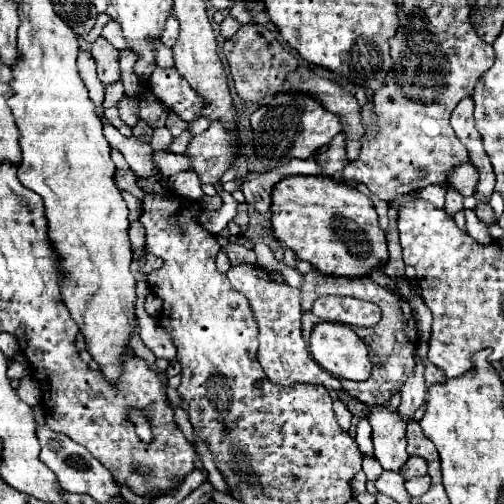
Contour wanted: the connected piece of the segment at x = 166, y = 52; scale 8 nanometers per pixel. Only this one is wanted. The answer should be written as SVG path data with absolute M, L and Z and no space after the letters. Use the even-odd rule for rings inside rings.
M158 40L158 42L156 42L156 46L154 46L154 50L156 50L156 64L158 64L160 68L166 68L166 66L174 66L172 50L170 50L168 46L164 46L164 44Z

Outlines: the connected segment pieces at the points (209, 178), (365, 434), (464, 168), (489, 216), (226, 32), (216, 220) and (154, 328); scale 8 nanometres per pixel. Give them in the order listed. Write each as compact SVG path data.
M212 122L212 126L194 136L186 154L194 164L194 172L200 176L202 184L216 184L222 174L232 166L232 154L236 154L236 138L230 130L224 130L222 122Z
M360 418L358 424L356 424L356 444L358 444L360 452L362 452L362 454L368 454L368 456L374 454L370 434L372 434L372 428L370 428L368 420L366 420L366 418Z
M466 162L456 166L456 170L450 176L450 184L462 194L462 196L474 196L476 194L476 182L478 182L478 170Z
M478 202L478 206L476 206L476 214L478 214L478 218L480 218L480 220L484 220L486 224L492 224L492 222L496 222L490 202Z
M226 16L226 18L224 18L224 22L220 24L222 36L224 36L224 38L230 38L230 36L232 36L232 34L234 34L234 32L240 28L240 26L242 26L242 24L240 24L240 22L238 22L234 16Z
M220 190L220 198L222 198L222 208L216 212L202 212L200 216L200 224L206 224L206 230L210 230L212 234L220 234L222 228L226 228L226 224L236 216L238 212L238 202L234 200L234 196L230 192Z
M140 304L140 310L136 310L136 316L140 320L140 336L144 344L154 352L156 358L174 360L176 358L176 346L168 332L164 332L154 316L148 316L144 312L144 306Z

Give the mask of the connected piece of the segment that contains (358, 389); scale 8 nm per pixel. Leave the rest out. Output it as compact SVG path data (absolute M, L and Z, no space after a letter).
M312 271L306 275L306 282L304 282L304 286L300 288L300 290L302 290L302 306L304 306L304 316L302 316L302 334L306 341L309 340L313 327L316 324L323 322L322 319L314 316L312 313L312 302L318 298L316 288L319 290L318 292L322 294L354 296L356 298L360 298L360 300L372 300L374 304L378 304L378 306L380 306L380 310L382 310L382 318L380 318L380 322L378 322L374 328L360 328L360 326L356 326L358 336L366 342L368 350L372 352L372 374L370 374L370 378L368 378L368 380L364 380L364 382L346 382L346 384L342 384L342 388L344 388L352 398L356 398L356 400L360 400L360 402L364 402L364 404L368 404L368 406L388 402L388 400L390 400L390 396L392 396L392 394L396 394L396 392L400 390L400 386L406 382L406 378L414 372L414 352L416 352L418 332L416 332L416 322L414 322L414 318L412 318L412 310L410 310L408 302L404 302L396 292L390 292L390 290L386 290L386 288L378 286L370 276L360 276L360 278L348 279L337 276L324 276L318 271Z

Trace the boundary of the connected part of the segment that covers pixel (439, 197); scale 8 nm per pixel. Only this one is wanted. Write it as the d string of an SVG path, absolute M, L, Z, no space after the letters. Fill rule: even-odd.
M426 186L424 190L420 190L418 194L422 200L432 202L436 208L444 208L444 196L446 196L446 186Z

